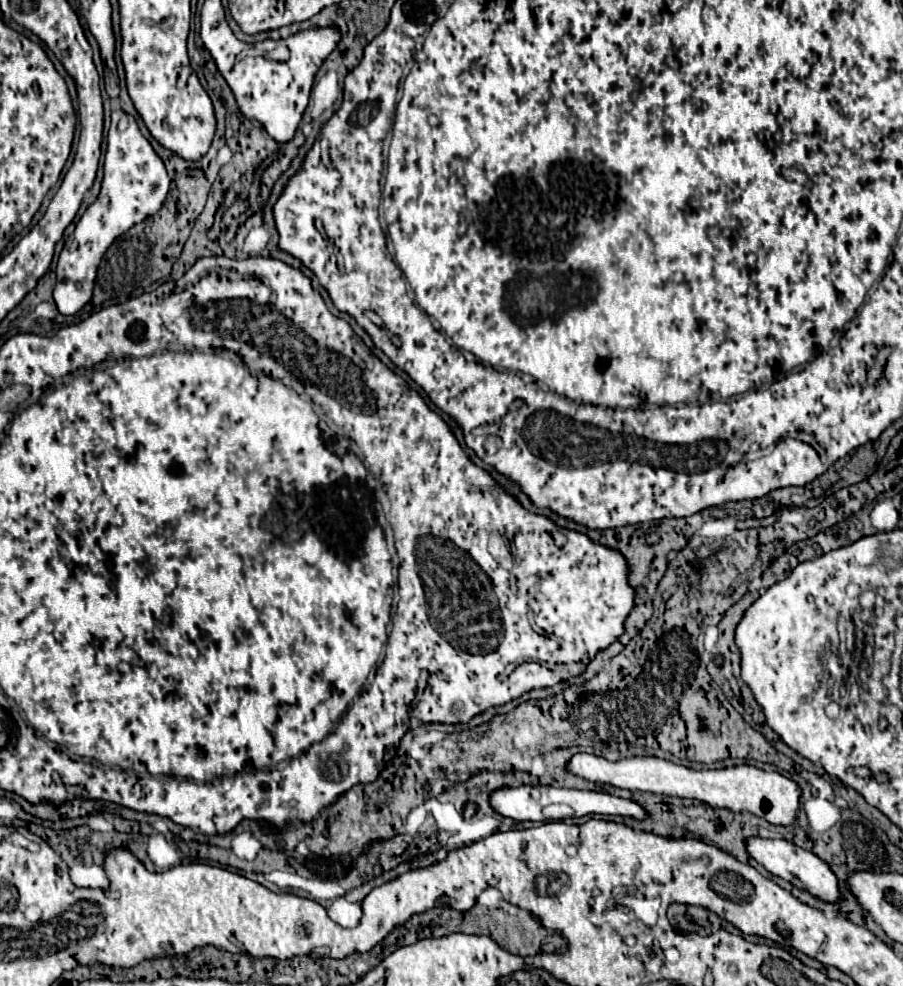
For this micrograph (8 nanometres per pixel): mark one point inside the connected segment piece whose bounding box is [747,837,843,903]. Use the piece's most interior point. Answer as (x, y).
(805, 870)

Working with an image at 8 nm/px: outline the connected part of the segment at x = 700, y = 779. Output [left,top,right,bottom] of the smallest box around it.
[567,753,803,827]

